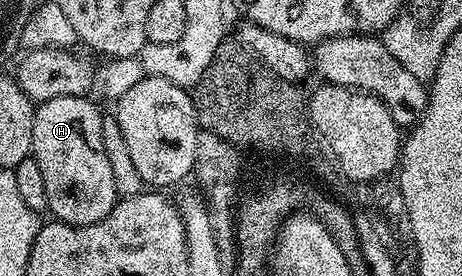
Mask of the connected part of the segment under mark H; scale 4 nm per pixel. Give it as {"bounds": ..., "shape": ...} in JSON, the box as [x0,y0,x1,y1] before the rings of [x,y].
{"bounds":[31,95,117,227],"shape":[[[87,95],[53,97],[38,104],[33,117],[31,158],[37,161],[45,180],[47,211],[58,222],[74,227],[93,225],[101,221],[117,202],[113,185],[113,169],[101,145],[101,125],[104,112],[99,112]]]}

